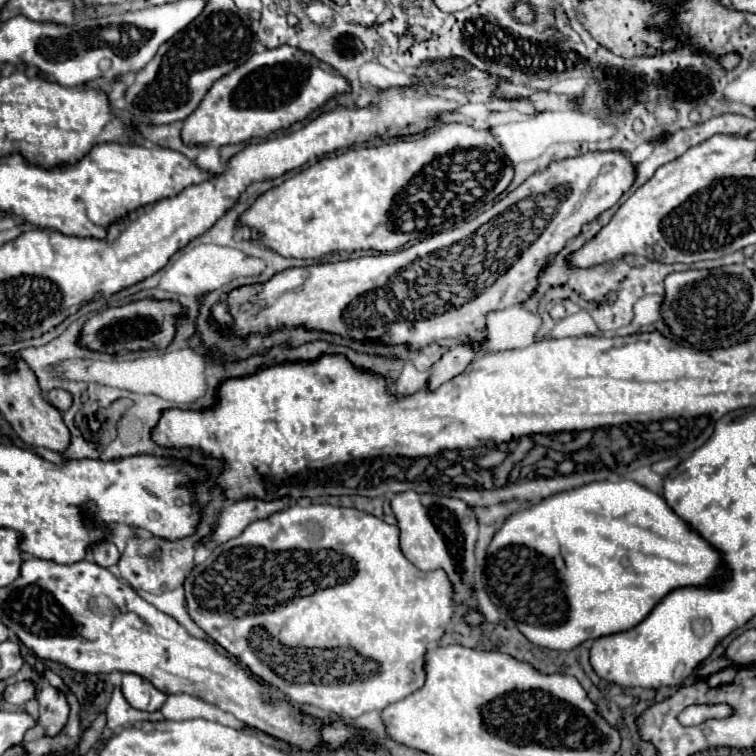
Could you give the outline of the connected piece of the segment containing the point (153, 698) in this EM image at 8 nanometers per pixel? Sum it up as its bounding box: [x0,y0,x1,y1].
[122,674,166,712]

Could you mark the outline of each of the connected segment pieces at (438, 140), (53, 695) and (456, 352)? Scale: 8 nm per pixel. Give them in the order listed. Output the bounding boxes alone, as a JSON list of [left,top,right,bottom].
[[238,124,512,258],[38,684,68,736],[426,342,476,388]]

